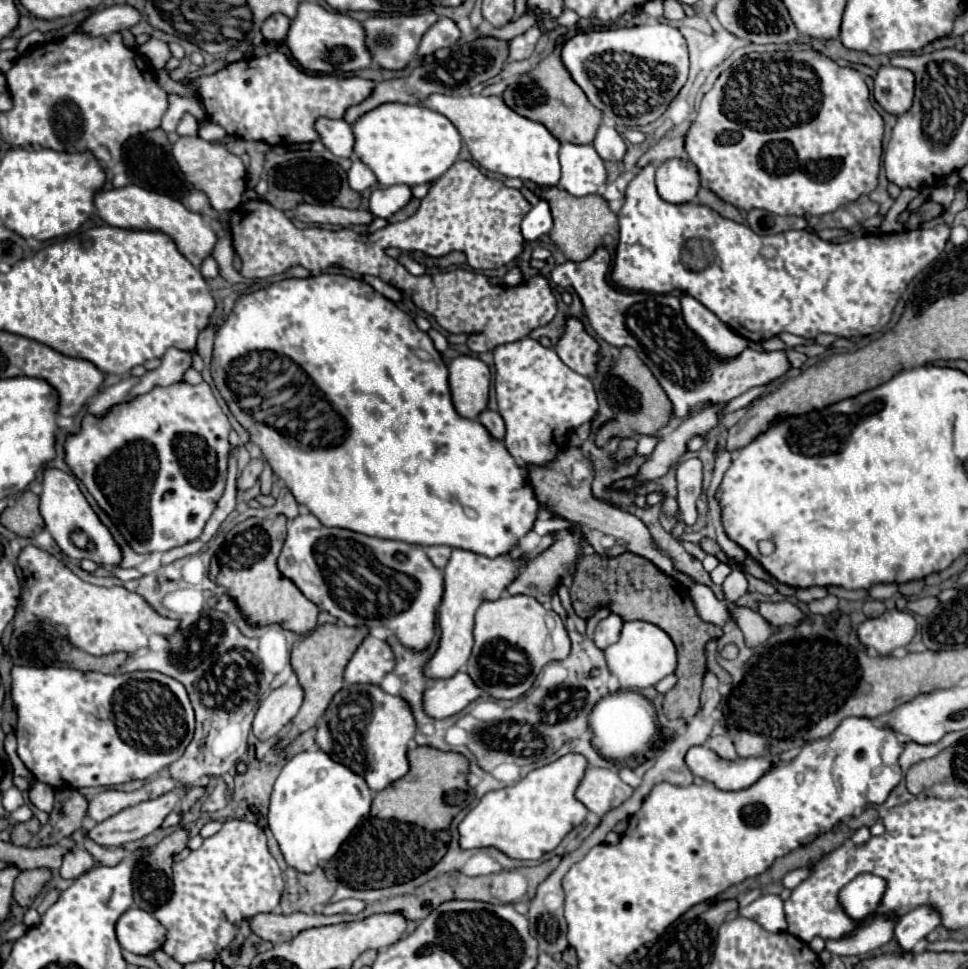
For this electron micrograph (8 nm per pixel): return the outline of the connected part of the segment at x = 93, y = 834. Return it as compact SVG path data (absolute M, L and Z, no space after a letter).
M174 788L172 792L140 802L138 806L126 808L116 816L94 824L88 830L88 838L92 838L100 846L122 846L132 840L140 840L160 828L162 820L178 806L180 798L186 794L186 788Z

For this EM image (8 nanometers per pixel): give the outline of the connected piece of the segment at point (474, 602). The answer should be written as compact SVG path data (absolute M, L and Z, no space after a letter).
M454 548L452 556L444 568L444 598L438 610L438 622L440 622L440 646L436 654L432 656L430 664L426 666L426 676L430 678L450 678L460 668L466 666L470 654L472 654L472 626L474 626L474 614L478 606L484 600L496 600L504 594L504 590L510 586L510 582L518 576L518 572L524 566L522 556L504 554L498 558L486 558L480 554L474 554L470 550Z

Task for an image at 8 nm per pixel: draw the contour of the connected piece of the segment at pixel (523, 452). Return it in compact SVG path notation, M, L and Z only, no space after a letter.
M526 338L512 344L502 344L494 348L494 388L496 388L496 400L498 400L498 412L506 422L506 436L504 446L506 450L516 458L518 464L544 464L556 456L556 452L566 444L566 434L574 430L576 426L588 422L596 410L598 400L596 392L586 376L576 374L570 370L556 354L554 348L544 348L538 340Z

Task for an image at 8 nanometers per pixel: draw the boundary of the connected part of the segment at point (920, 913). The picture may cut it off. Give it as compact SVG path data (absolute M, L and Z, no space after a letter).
M920 906L898 918L894 928L894 938L900 946L900 952L910 952L918 940L932 932L940 924L938 914L926 906Z

